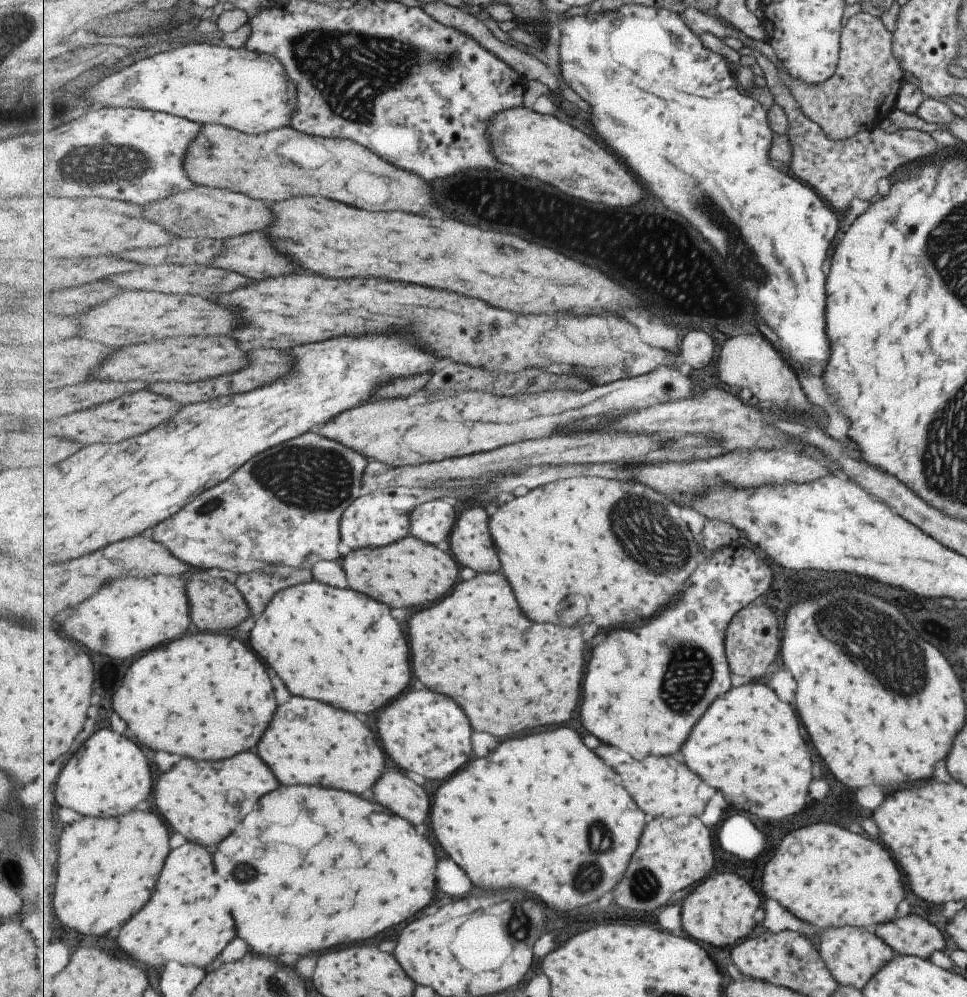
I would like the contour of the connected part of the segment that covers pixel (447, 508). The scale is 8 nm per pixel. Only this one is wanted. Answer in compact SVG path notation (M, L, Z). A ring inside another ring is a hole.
M436 499L421 504L411 515L410 535L430 544L449 538L457 523L451 502Z

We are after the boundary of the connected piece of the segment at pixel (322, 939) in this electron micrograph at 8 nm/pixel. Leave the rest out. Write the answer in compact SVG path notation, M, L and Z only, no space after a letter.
M279 786L275 792L261 798L261 804L257 804L257 808L251 812L251 816L247 816L245 824L239 826L233 836L225 838L217 850L217 874L221 878L225 878L225 882L229 882L233 886L237 884L241 890L245 890L251 900L251 904L245 908L243 908L241 900L237 904L233 904L233 916L237 916L237 934L243 936L255 952L265 954L265 956L281 956L281 954L305 956L309 952L335 948L335 946L347 944L347 942L361 942L367 938L375 938L383 930L389 930L401 922L415 918L415 914L419 910L423 910L425 906L429 906L435 898L435 886L437 886L435 884L435 874L437 874L435 866L437 866L435 846L425 836L421 836L411 822L393 814L389 808L385 808L377 802L369 802L357 794L321 788L321 786Z

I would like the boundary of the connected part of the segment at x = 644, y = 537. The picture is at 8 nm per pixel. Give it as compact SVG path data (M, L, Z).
M579 476L572 478L560 479L544 486L535 488L533 491L518 493L516 497L502 506L497 505L497 511L490 517L489 531L496 542L497 550L501 552L501 562L503 562L503 572L509 576L509 582L513 584L513 590L517 592L517 600L521 604L521 610L537 622L551 622L551 624L561 624L561 612L565 610L565 604L571 604L569 616L579 618L581 612L589 608L587 616L591 616L591 622L611 628L627 622L635 622L637 618L649 618L657 610L661 610L677 592L685 590L689 576L697 571L697 568L706 560L701 545L697 544L695 536L691 534L687 522L681 516L681 507L667 499L664 495L657 493L655 490L640 484L638 481L625 479L609 479L597 476Z

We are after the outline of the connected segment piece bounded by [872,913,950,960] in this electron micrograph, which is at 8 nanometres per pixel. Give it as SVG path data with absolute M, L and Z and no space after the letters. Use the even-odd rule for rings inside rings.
M910 913L905 918L877 924L872 930L885 946L903 956L927 960L934 950L946 951L950 946L933 924Z

